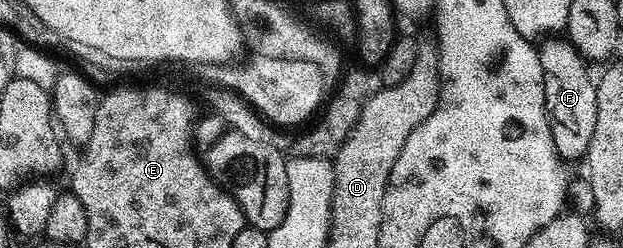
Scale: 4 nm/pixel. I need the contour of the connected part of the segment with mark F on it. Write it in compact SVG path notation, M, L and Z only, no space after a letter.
M568 38L542 39L537 53L539 66L543 66L545 75L545 109L549 115L555 150L562 161L580 161L591 146L591 134L595 134L597 85L594 77L589 77L590 65L577 53Z

